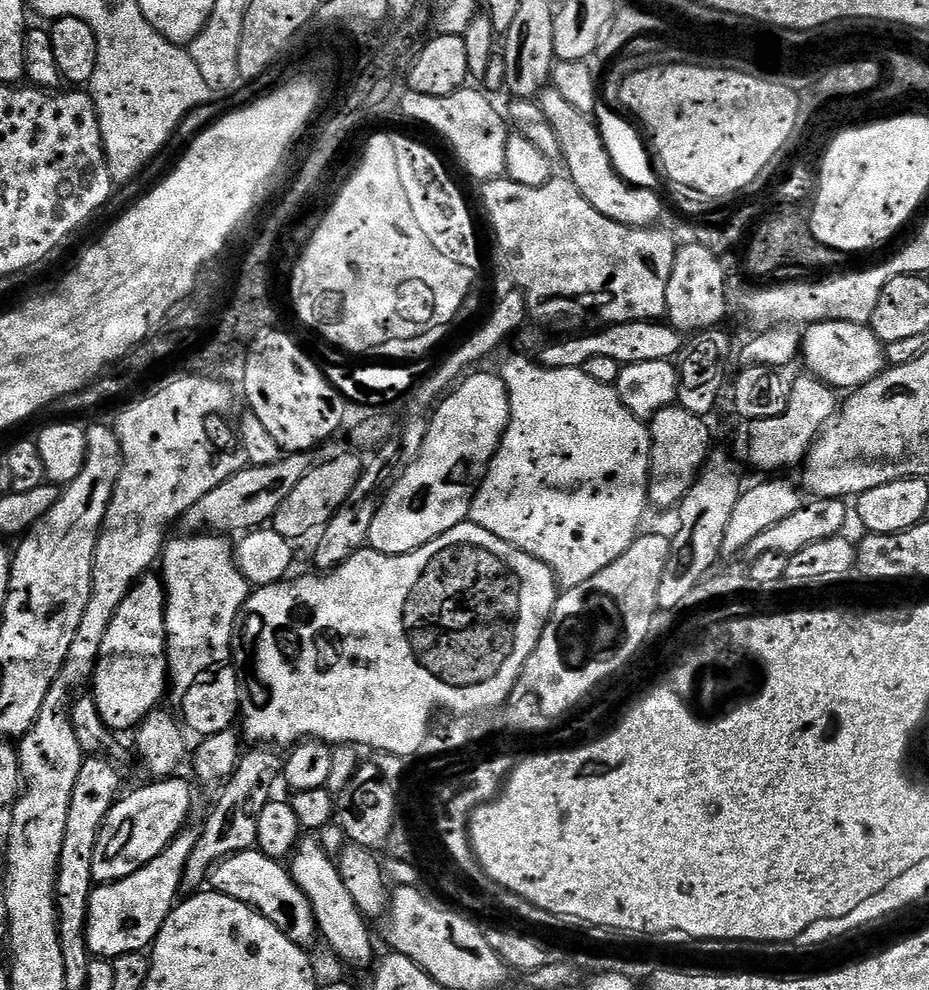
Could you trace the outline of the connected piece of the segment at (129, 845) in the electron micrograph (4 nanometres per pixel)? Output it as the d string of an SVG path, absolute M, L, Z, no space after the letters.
M160 778L155 782L148 782L152 784L146 785L145 788L136 788L129 796L124 794L117 799L110 814L106 814L106 822L98 834L98 842L94 846L92 879L97 885L112 884L115 880L130 878L130 874L142 870L142 866L146 866L146 862L158 858L158 854L162 854L162 850L166 850L168 843L176 839L185 824L189 823L191 816L188 815L192 812L192 788L186 781L176 779Z

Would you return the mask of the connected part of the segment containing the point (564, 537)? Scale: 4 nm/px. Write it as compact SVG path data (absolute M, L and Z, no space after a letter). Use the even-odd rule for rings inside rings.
M512 356L498 368L498 375L508 385L510 418L504 437L500 440L500 449L492 459L492 464L488 467L483 482L480 483L480 489L472 500L470 520L471 523L490 530L490 534L498 534L498 538L510 542L510 546L550 566L557 581L565 589L570 589L586 582L586 578L594 578L598 570L606 570L610 562L622 558L622 554L626 554L628 547L636 541L636 537L641 535L640 519L643 518L644 511L650 508L648 477L652 465L652 434L645 421L630 414L630 410L626 408L613 385L594 382L594 378L590 378L590 374L586 374L583 368L546 368L535 359L532 360L527 360L524 356Z

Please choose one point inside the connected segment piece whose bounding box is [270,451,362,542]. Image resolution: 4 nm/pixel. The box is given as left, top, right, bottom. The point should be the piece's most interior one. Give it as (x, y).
(309, 508)

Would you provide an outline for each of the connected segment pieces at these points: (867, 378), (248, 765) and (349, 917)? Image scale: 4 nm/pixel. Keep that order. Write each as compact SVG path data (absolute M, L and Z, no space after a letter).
M823 320L809 324L802 334L802 364L817 380L827 384L833 390L848 388L855 390L878 378L886 368L886 345L874 334L871 326L842 322L841 320Z
M252 746L236 762L236 768L226 783L219 789L220 797L212 808L212 813L202 820L198 846L186 862L183 887L188 890L200 890L205 887L212 867L235 852L251 852L257 847L258 818L268 802L273 799L272 787L282 776L282 756L272 746Z
M304 838L299 841L298 851L290 860L290 871L292 881L302 890L302 894L306 894L314 910L319 935L332 947L333 954L356 968L363 964L371 965L372 932L368 929L369 921L358 910L358 902L354 902L350 890L346 890L346 882L342 882L335 859L324 851L319 839Z

